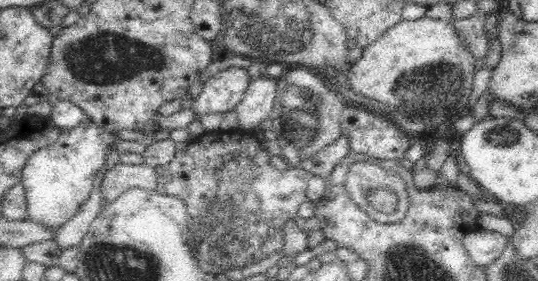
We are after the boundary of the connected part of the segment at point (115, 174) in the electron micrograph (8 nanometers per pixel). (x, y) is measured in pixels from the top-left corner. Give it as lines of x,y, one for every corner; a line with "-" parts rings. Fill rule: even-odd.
145,161
141,164
125,164
118,162
102,180
102,196
107,204
116,201
125,191
132,188
154,190
157,187
155,168

